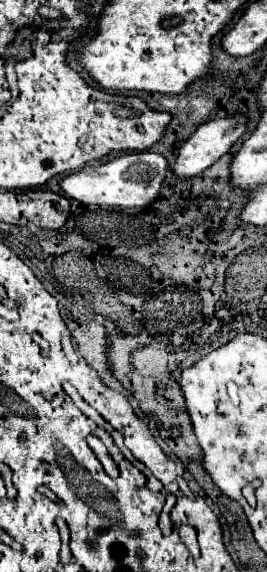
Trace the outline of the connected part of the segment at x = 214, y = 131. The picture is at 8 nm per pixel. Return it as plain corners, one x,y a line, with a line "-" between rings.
235,115
229,119
215,119
197,127
197,131
179,149
173,173
177,179
193,179
207,167
211,167
231,145
245,133
247,119

